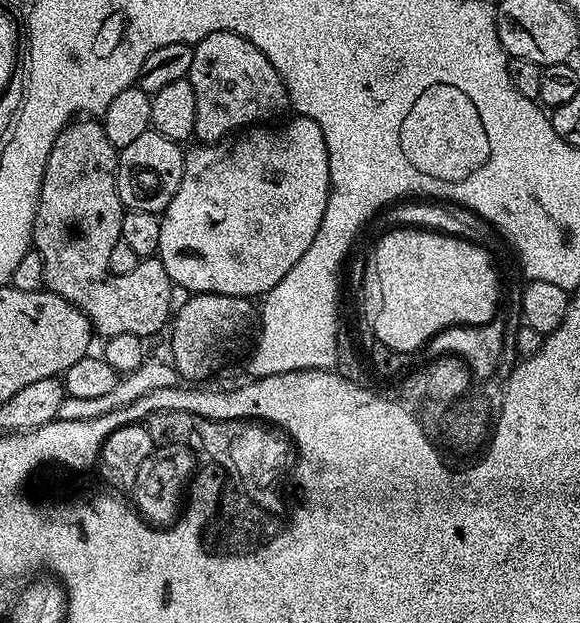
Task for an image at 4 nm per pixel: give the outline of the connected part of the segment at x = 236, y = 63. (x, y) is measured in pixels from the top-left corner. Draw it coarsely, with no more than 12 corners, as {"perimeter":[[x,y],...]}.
{"perimeter":[[230,31],[192,44],[195,129],[217,143],[286,110],[279,73]]}

